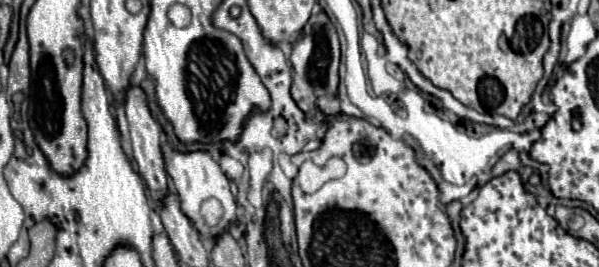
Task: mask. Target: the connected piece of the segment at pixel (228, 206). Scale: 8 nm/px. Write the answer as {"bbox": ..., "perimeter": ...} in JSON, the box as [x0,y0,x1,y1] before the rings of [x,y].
{"bbox":[163,141,237,231],"perimeter":[[[167,141],[165,147],[163,147],[163,157],[165,157],[165,169],[169,173],[169,177],[173,179],[175,183],[175,189],[177,189],[177,195],[181,199],[181,209],[185,211],[185,215],[189,219],[193,219],[193,223],[201,221],[199,217],[199,209],[201,209],[201,203],[203,199],[219,199],[221,205],[223,205],[223,219],[221,219],[221,225],[217,225],[217,229],[211,229],[211,231],[223,231],[229,227],[229,221],[235,221],[235,209],[237,209],[237,203],[235,203],[235,197],[231,195],[229,191],[229,179],[225,177],[225,173],[221,171],[219,163],[211,157],[211,153],[207,151],[189,151],[189,153],[183,153],[183,151],[175,151],[171,147],[171,143]]]}

